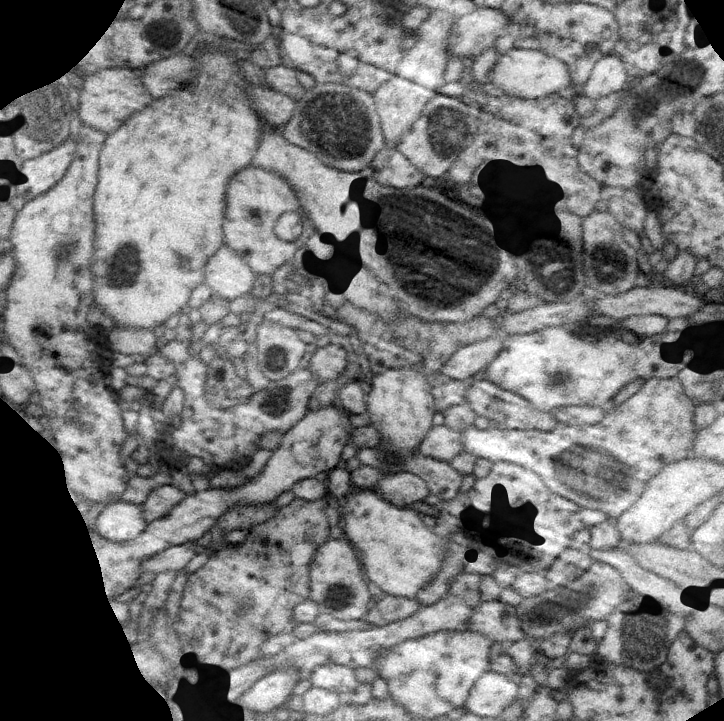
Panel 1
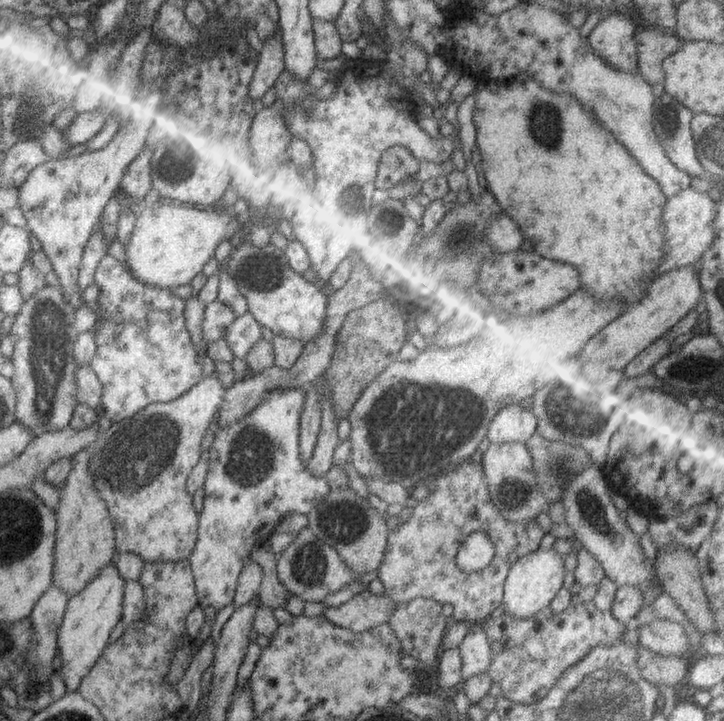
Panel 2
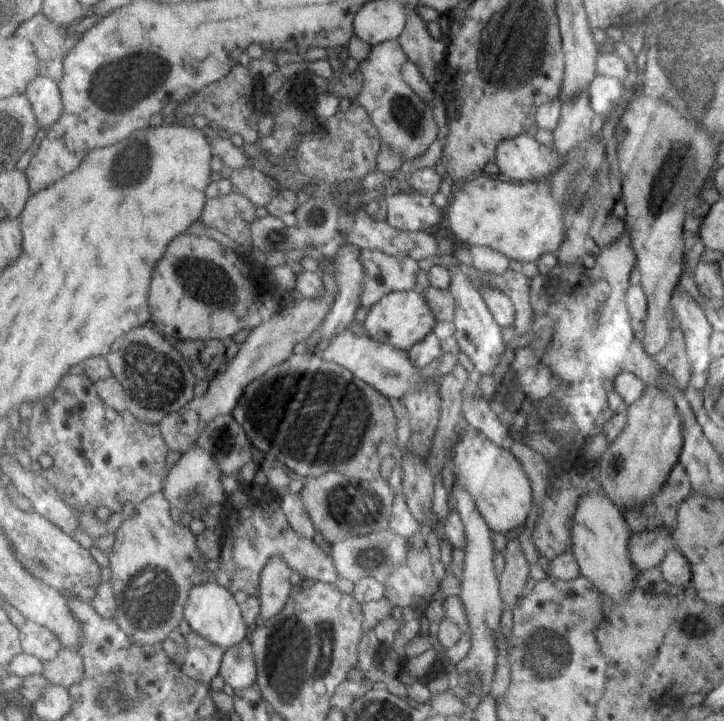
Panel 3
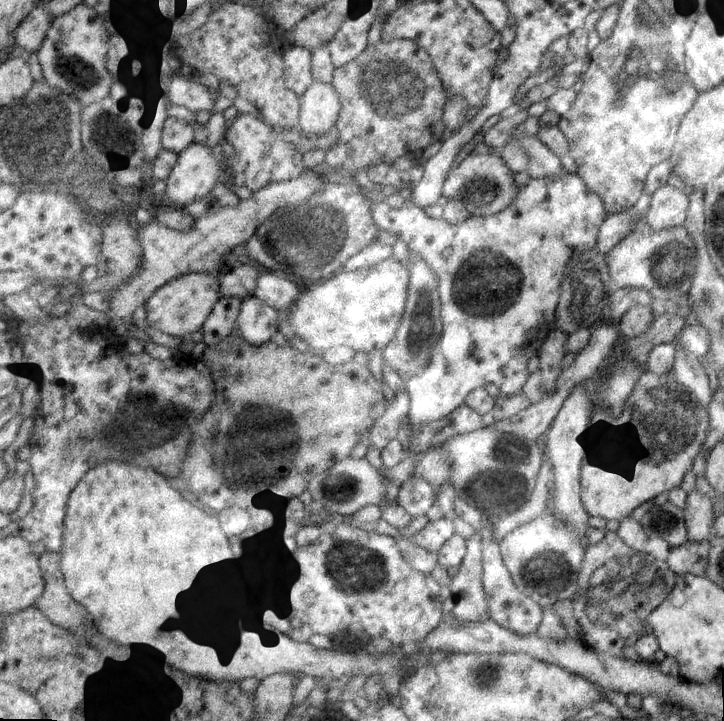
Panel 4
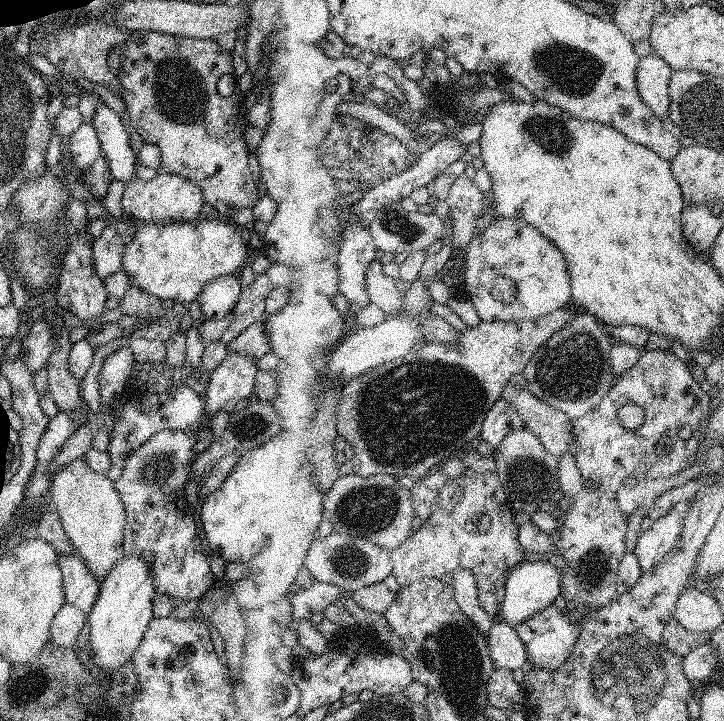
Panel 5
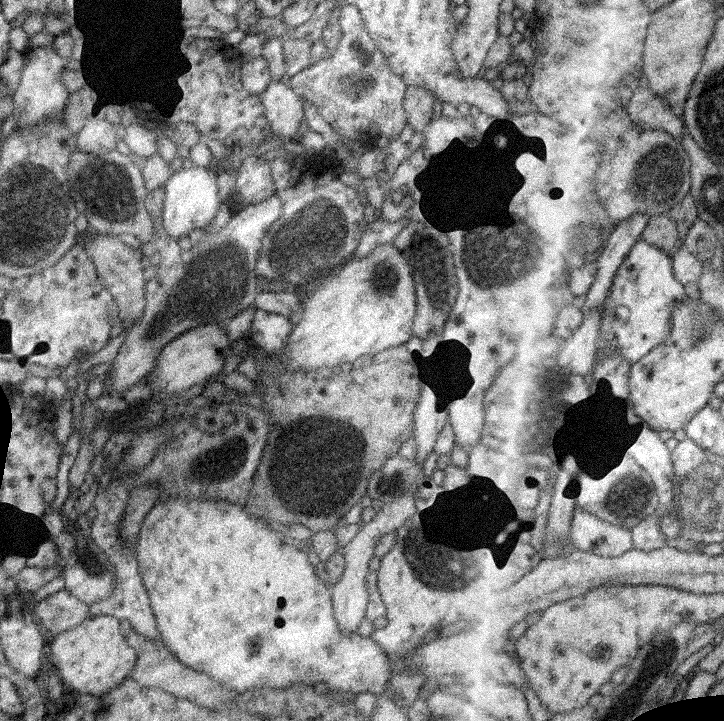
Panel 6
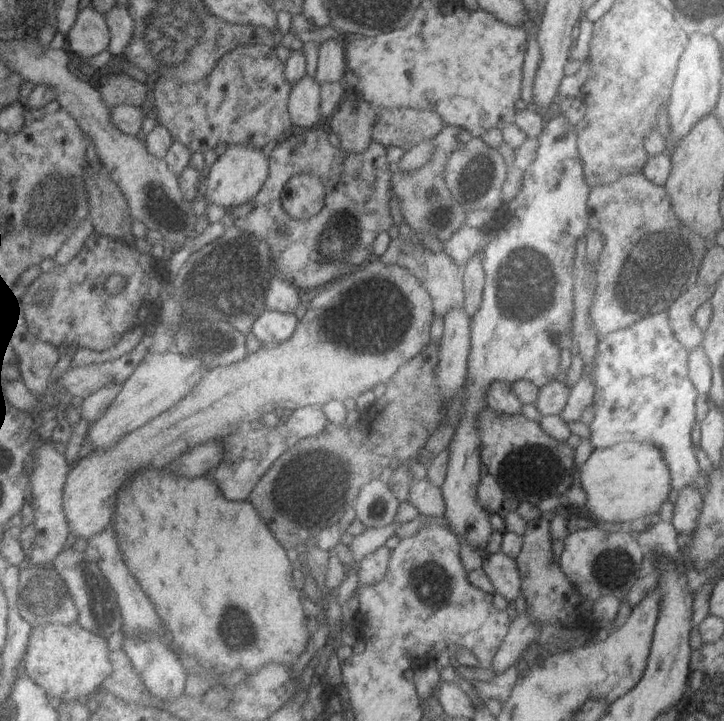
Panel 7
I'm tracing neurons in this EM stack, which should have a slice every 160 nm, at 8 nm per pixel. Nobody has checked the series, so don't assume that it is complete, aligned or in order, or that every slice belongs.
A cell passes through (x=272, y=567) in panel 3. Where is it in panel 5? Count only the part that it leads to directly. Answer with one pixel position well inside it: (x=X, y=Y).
(x=467, y=594)

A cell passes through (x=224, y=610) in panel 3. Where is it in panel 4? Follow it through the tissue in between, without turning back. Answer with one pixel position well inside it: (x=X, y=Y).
(x=195, y=171)

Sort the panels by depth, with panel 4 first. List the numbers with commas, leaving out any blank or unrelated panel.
4, 6, 7, 2, 1, 5, 3

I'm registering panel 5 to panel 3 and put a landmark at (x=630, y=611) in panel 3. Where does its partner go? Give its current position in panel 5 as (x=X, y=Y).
(x=115, y=654)

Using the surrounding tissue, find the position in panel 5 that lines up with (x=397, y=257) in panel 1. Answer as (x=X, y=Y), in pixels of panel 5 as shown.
(x=426, y=375)

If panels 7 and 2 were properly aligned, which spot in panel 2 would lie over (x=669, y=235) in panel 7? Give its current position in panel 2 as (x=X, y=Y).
(x=107, y=500)

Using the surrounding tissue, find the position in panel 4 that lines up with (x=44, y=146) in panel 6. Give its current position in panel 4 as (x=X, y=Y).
(x=74, y=73)

